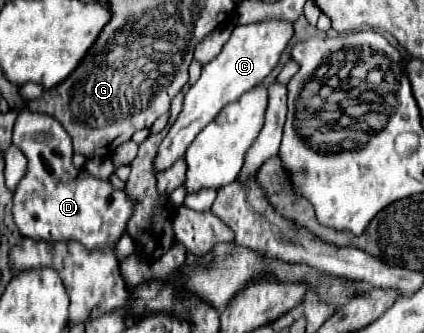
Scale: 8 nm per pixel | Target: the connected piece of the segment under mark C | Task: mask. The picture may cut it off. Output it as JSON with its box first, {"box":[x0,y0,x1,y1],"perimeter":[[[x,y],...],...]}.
{"box":[153,20,293,172],"perimeter":[[[269,20],[269,22],[255,22],[255,24],[245,24],[245,26],[235,26],[229,42],[223,46],[221,54],[207,62],[201,68],[201,76],[195,84],[185,94],[183,108],[171,126],[169,134],[163,138],[159,144],[159,152],[153,160],[153,172],[165,172],[171,168],[179,158],[185,156],[185,150],[193,142],[193,138],[231,102],[237,102],[245,92],[255,88],[257,84],[263,82],[271,74],[271,70],[277,66],[281,52],[285,50],[287,42],[293,36],[293,25],[281,20]]]}

